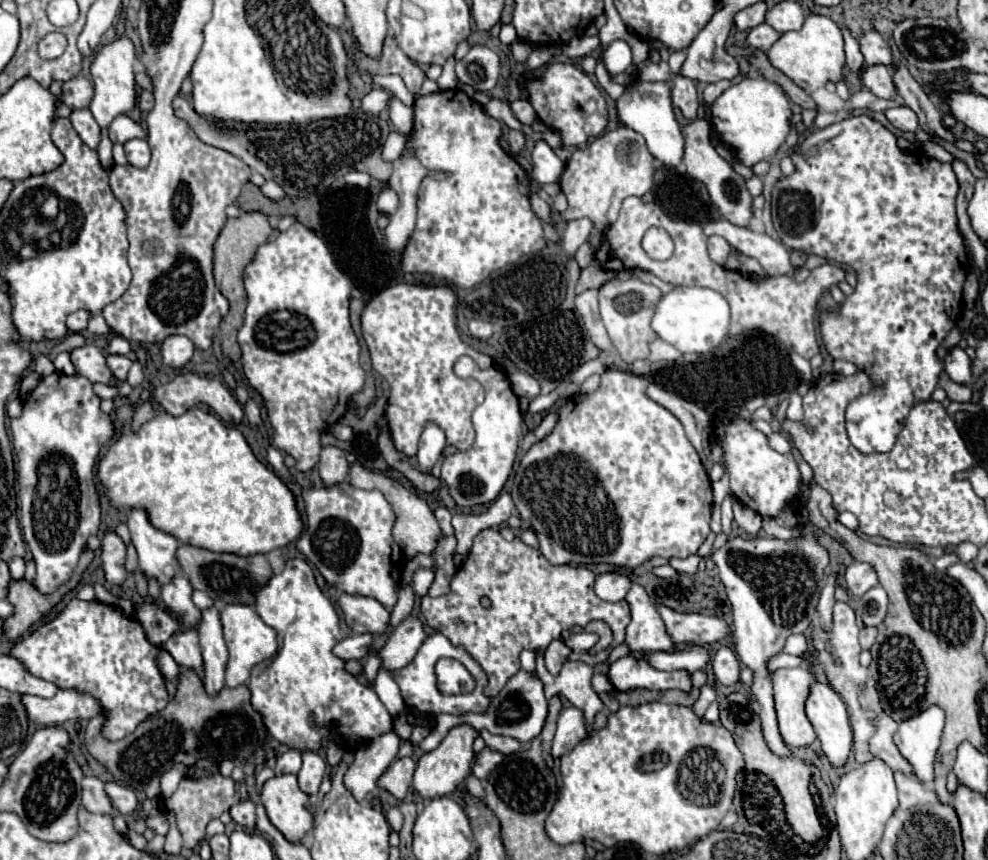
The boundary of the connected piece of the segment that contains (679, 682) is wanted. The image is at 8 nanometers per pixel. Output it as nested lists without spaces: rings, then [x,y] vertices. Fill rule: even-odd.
[[[626,655],[610,665],[608,673],[616,691],[630,691],[630,689],[680,689],[690,691],[690,675],[686,671],[654,671],[648,663],[638,657]]]

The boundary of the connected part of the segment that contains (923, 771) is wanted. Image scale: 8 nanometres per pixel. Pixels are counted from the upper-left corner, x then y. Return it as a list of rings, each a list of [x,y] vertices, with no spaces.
[[[930,707],[920,715],[902,721],[894,733],[894,743],[902,757],[910,761],[914,777],[922,783],[934,779],[934,759],[940,747],[940,735],[944,729],[944,711]]]

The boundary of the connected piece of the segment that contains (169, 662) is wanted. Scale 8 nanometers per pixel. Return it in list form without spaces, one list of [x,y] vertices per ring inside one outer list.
[[[160,649],[160,653],[158,653],[158,669],[164,677],[168,677],[172,683],[176,683],[180,671],[178,671],[176,661],[170,657],[170,653],[166,653],[166,649]]]

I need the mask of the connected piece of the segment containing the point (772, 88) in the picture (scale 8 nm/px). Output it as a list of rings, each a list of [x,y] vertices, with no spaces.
[[[744,77],[742,81],[730,85],[712,105],[716,135],[730,145],[748,167],[764,159],[768,161],[778,153],[786,135],[790,133],[790,119],[790,99],[786,97],[784,89],[764,77]]]

